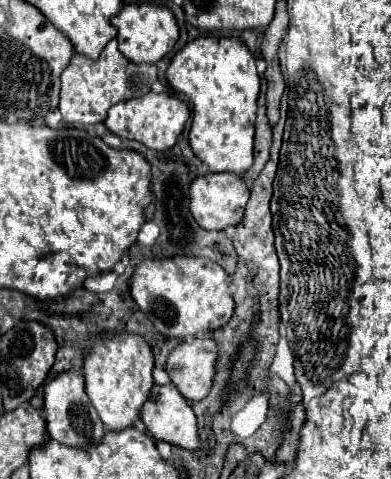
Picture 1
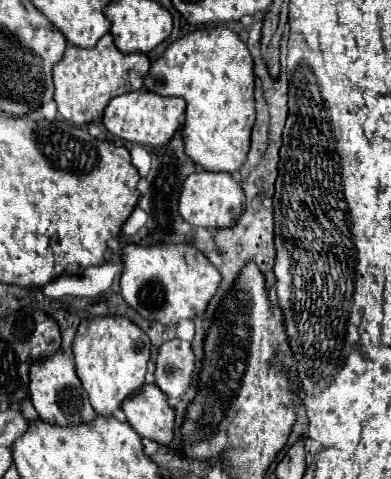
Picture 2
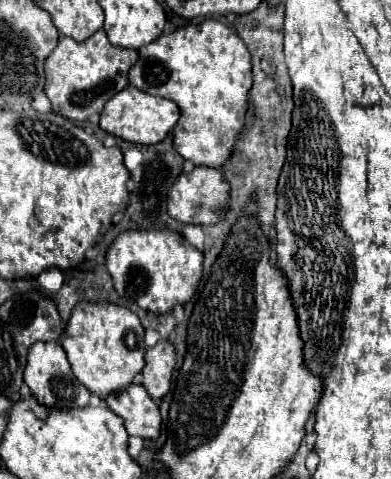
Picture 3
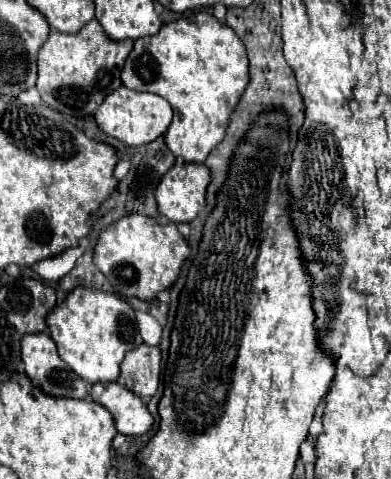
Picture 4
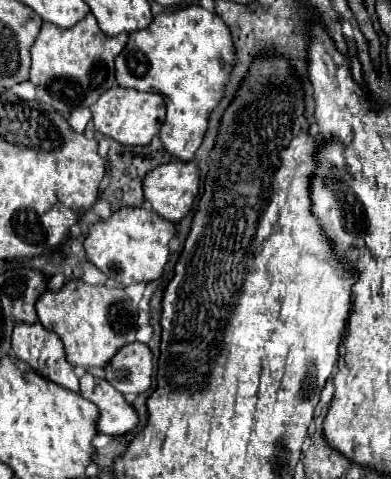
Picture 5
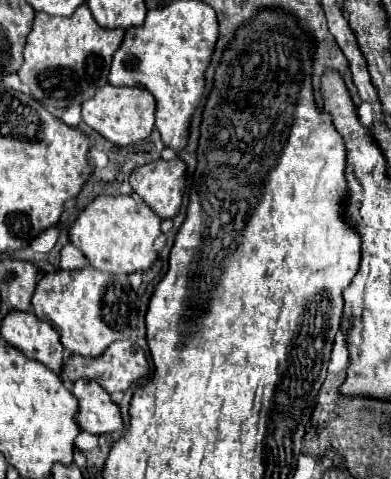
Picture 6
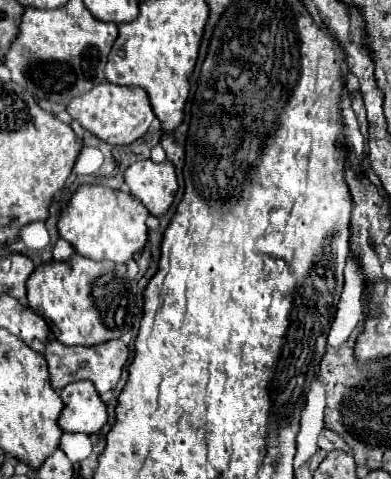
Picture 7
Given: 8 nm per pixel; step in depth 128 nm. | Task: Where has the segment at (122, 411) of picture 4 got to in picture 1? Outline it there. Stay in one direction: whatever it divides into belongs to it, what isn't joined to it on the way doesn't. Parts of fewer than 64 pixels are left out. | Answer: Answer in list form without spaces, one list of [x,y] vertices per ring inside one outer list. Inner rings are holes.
[[[154,384],[152,386],[148,400],[140,408],[140,420],[146,424],[148,434],[156,440],[164,440],[172,446],[180,446],[186,450],[194,450],[200,446],[196,416],[192,412],[190,404],[180,396],[180,392],[176,392],[176,388],[172,388],[172,384],[164,384],[164,386]]]

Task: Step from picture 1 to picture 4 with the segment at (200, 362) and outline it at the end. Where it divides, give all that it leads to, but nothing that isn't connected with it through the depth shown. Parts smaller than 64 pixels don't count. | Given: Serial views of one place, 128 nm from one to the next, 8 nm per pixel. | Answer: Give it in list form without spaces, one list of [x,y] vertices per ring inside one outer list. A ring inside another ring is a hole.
[[[140,344],[126,352],[120,364],[120,380],[142,400],[150,400],[158,390],[160,380],[160,348]]]

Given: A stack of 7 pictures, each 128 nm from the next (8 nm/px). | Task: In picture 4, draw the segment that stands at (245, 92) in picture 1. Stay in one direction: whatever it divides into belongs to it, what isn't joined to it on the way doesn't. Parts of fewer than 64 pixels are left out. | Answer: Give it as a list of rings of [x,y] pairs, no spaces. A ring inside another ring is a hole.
[[[200,10],[188,18],[178,18],[162,24],[156,36],[138,38],[124,62],[120,78],[122,84],[130,90],[152,92],[166,98],[174,110],[174,122],[164,132],[166,146],[176,158],[182,158],[184,162],[204,162],[208,152],[224,138],[228,116],[232,114],[232,108],[236,108],[236,100],[240,100],[244,84],[248,84],[248,58],[244,44],[240,44],[236,32],[232,32],[228,24],[216,20],[208,10]]]

